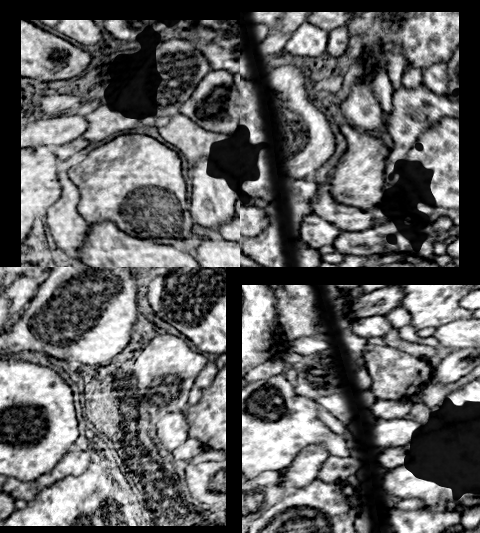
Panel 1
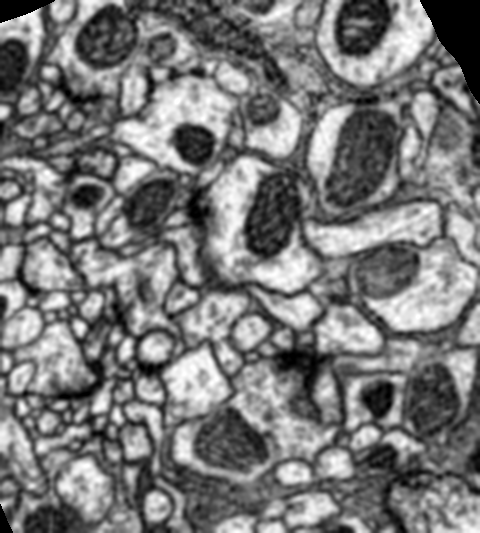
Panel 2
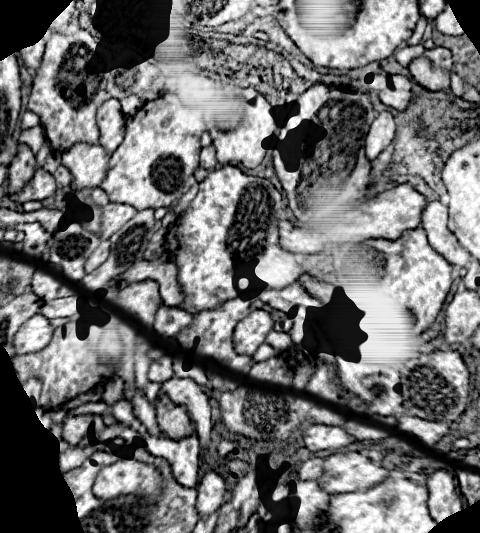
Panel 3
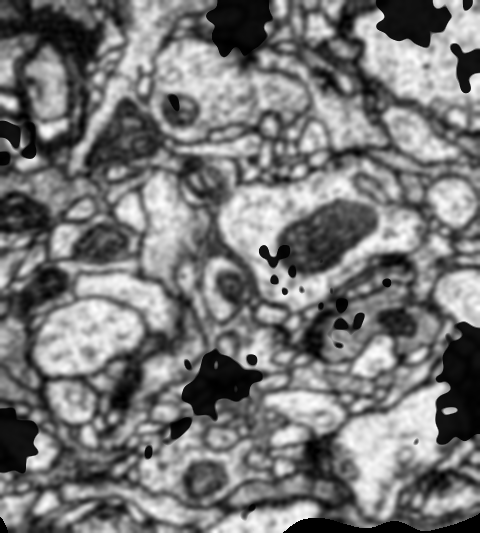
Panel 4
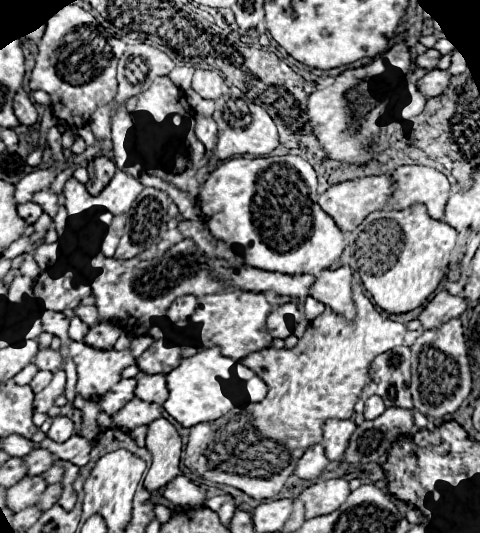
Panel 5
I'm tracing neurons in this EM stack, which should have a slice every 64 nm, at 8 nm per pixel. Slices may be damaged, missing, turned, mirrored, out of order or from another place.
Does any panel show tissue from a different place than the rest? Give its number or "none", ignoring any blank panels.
4

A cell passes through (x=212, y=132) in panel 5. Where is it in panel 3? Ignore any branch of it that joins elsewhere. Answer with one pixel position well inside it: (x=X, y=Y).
(x=207, y=158)

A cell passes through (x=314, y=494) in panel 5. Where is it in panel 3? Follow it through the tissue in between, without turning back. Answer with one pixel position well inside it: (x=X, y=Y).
(x=348, y=471)

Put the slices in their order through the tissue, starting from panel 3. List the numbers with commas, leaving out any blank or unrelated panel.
3, 2, 1, 5

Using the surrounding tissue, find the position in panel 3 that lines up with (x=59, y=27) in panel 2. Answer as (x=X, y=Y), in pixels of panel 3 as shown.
(x=32, y=68)

